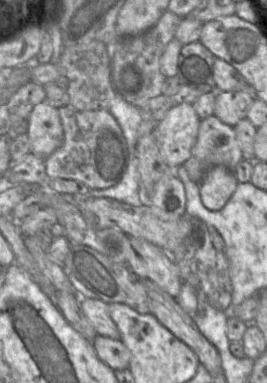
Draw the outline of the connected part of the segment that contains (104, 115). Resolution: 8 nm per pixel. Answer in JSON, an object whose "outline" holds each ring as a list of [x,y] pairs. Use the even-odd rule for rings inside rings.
{"outline":[[[67,104],[58,108],[64,140],[63,144],[45,159],[48,179],[62,178],[81,182],[90,189],[106,189],[116,185],[128,167],[128,147],[122,129],[108,110],[78,111]]]}

